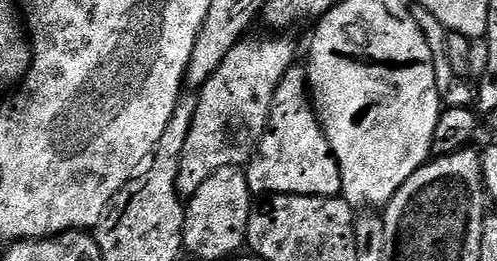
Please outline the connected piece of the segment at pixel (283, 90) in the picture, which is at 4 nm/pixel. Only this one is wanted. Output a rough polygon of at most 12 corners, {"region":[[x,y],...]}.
{"region":[[293,65],[246,164],[253,196],[341,194]]}

